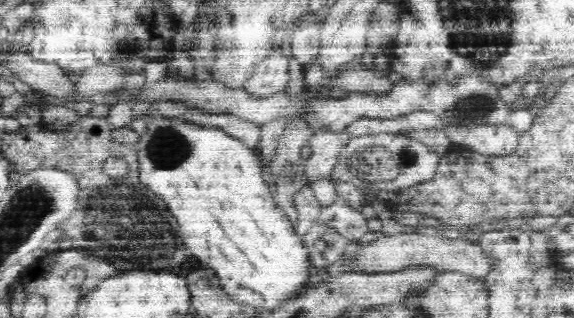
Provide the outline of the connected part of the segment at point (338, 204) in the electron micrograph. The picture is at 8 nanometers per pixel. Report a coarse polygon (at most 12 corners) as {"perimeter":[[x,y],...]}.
{"perimeter":[[340,195],[322,222],[348,240],[368,236],[368,218]]}

